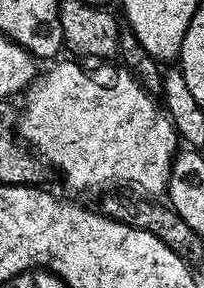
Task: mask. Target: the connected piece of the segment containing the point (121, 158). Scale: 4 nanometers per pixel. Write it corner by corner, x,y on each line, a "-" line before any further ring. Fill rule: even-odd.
102,62
96,66
99,68
89,72
81,68
81,63
74,63
55,63
51,72
43,71
40,78
26,89
26,109
20,112
16,124
21,139
53,171
55,168
74,192
90,192
93,188
106,188
109,184
135,184
143,197
161,197
158,195
161,192
163,195
170,187
170,171
174,168
174,157
180,151
179,135
170,117
160,107
159,101
147,93
125,67
114,62

